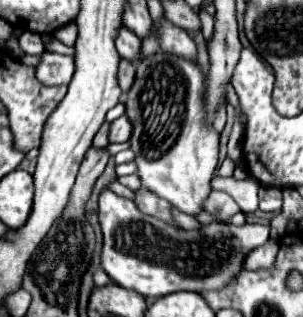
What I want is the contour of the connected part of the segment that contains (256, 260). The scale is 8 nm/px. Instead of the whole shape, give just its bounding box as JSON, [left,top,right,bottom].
[246,239,280,271]

